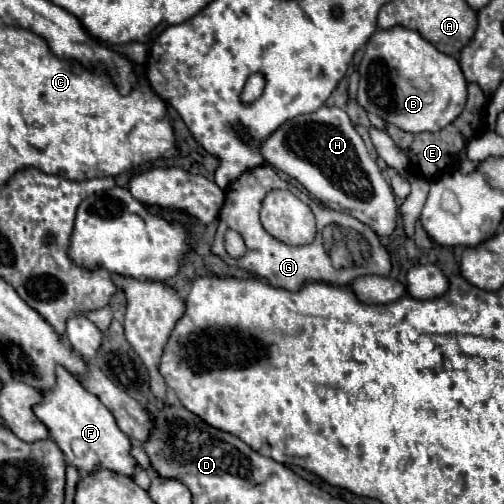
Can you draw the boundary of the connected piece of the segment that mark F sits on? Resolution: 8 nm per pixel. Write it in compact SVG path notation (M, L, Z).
M56 366L56 384L42 390L42 400L32 406L36 418L48 428L48 436L64 452L68 464L76 466L80 474L92 472L94 466L108 468L118 474L132 476L136 460L130 456L130 440L120 432L114 416L100 404L100 400L82 388L82 384L62 366Z

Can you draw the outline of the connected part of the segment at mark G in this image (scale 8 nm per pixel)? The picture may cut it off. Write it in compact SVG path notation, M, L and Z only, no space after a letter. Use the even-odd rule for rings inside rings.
M256 166L248 172L244 172L236 182L232 182L226 190L226 198L224 198L224 206L220 210L220 224L218 224L218 232L216 232L216 238L214 238L214 244L212 244L212 254L218 256L222 260L222 234L226 230L236 230L244 242L246 242L246 256L238 258L238 260L224 260L228 266L238 266L238 268L244 268L244 270L250 270L254 272L256 276L260 278L266 278L272 286L276 288L284 288L284 290L300 290L302 284L306 280L314 280L314 282L328 282L328 284L338 284L338 286L346 286L352 276L348 278L346 274L348 272L340 272L336 270L332 264L324 264L324 244L322 244L322 230L328 226L328 222L334 222L334 212L328 210L326 206L318 204L314 198L302 194L302 200L308 202L310 208L316 208L316 220L318 220L318 234L314 238L312 244L306 244L306 246L286 246L284 242L278 242L274 236L270 236L268 232L264 232L264 228L260 226L260 206L262 206L262 200L264 196L270 192L270 190L276 190L276 188L286 188L286 190L292 190L292 192L298 192L298 188L294 188L290 182L282 180L274 168L270 166Z

